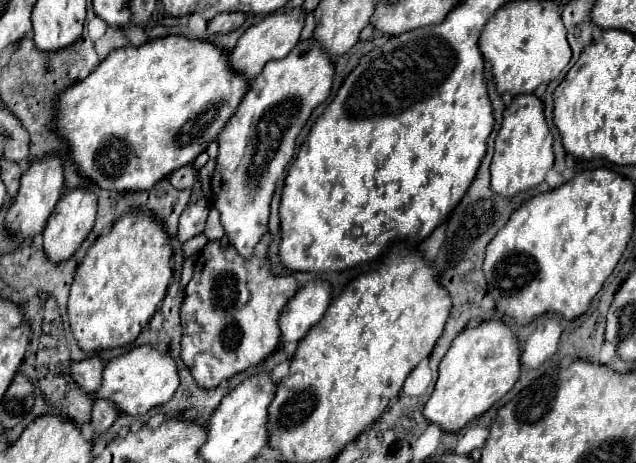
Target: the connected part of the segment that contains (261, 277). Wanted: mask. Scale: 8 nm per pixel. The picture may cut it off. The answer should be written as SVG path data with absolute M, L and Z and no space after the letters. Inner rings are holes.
M266 233L256 245L256 253L250 259L240 257L230 245L226 249L220 247L218 241L208 243L194 265L194 277L186 287L186 297L182 301L182 361L194 375L196 383L202 389L212 389L218 387L222 381L246 371L248 367L254 367L262 363L266 357L270 357L278 343L280 343L280 327L278 327L278 317L288 303L290 297L298 291L298 283L292 275L272 275L270 263L266 259L266 251L270 245L270 235Z

